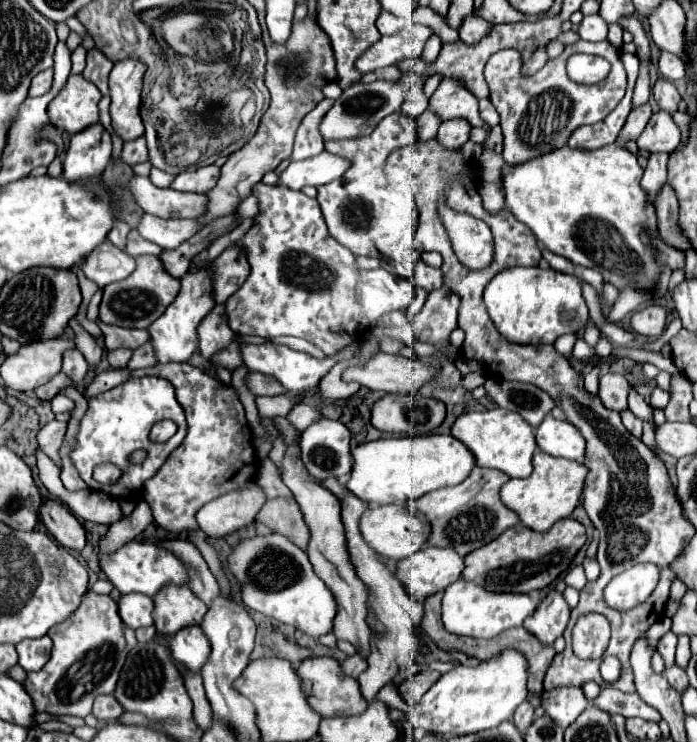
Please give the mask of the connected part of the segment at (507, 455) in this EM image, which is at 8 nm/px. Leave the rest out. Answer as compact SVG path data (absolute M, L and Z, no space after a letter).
M499 407L489 409L489 411L463 413L453 423L451 435L459 439L473 453L477 467L499 469L507 473L511 479L525 479L531 475L531 469L533 469L531 459L537 449L537 443L535 443L533 429L529 427L529 423L521 419L521 415L517 417L517 413L499 409Z

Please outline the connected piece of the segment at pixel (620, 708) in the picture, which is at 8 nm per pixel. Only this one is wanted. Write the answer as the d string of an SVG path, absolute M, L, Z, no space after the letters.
M603 687L599 697L593 699L593 703L611 715L621 713L623 717L641 717L647 721L661 719L659 711L653 709L651 705L643 703L637 693L623 693L623 691L617 691L613 687Z

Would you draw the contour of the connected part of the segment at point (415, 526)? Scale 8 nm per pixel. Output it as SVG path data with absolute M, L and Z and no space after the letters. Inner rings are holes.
M403 503L395 505L381 505L381 507L369 507L369 513L361 519L361 537L365 537L365 543L381 557L385 559L405 559L419 551L423 543L429 537L429 523L423 515L413 515Z

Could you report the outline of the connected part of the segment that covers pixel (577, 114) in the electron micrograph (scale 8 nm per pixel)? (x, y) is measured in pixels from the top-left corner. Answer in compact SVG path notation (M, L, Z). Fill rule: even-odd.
M577 41L573 47L565 47L565 51L559 57L549 59L547 65L535 75L523 75L521 63L520 52L505 49L495 53L485 65L485 79L491 91L489 99L501 117L501 129L505 137L501 155L509 165L521 165L525 161L531 161L533 157L541 157L545 153L551 153L553 149L565 147L569 135L577 127L593 125L605 119L607 113L611 113L625 95L627 75L619 59L619 51L609 41ZM575 53L591 53L605 57L611 63L607 79L595 85L581 85L571 81L565 71L565 63Z

